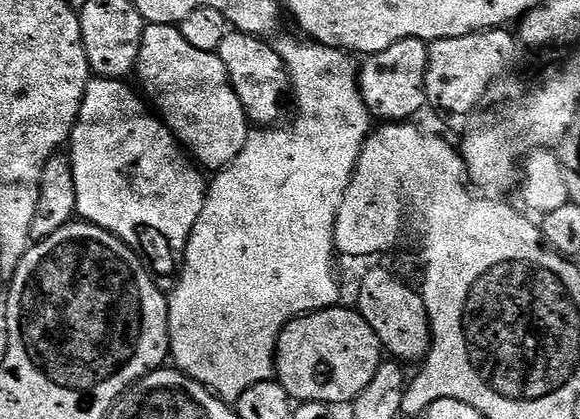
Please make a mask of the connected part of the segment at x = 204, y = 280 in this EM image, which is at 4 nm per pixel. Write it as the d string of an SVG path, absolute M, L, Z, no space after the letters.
M281 37L273 47L286 65L292 97L302 114L285 127L255 128L244 143L244 151L227 169L213 174L204 211L200 211L186 244L184 264L176 277L178 286L168 297L169 356L172 361L174 357L173 364L178 372L187 373L227 403L236 403L256 383L275 380L278 340L289 321L339 304L338 277L334 274L336 215L360 151L372 132L372 118L358 86L359 62L341 49Z

